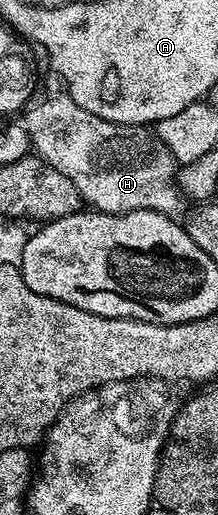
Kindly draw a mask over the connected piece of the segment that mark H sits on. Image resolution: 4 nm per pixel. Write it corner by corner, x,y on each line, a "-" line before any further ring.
64,92
58,94
58,98
34,97
23,110
23,116
25,116
23,125
29,137
30,147
36,151
43,161
51,164
59,172
63,172
63,176
67,176
71,180
71,184
75,184
75,188
79,188
82,203
86,207
100,210
102,214
126,214
132,210
154,210
160,214
177,216
177,213
181,210
181,202
183,203
183,195
179,185
179,163
173,158
173,153
157,139
156,133
152,129
143,126
124,126
118,122
108,122
91,112
87,112
79,104
75,104
75,100
71,100
68,94

